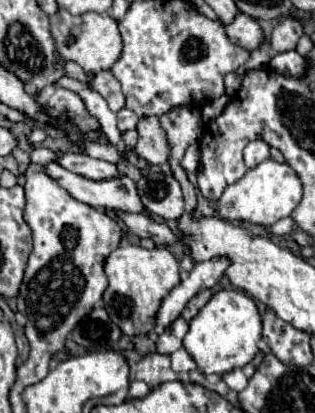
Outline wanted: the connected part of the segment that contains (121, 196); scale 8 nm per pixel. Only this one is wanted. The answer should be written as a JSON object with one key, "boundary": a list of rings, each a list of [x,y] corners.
{"boundary":[[[55,161],[45,165],[45,173],[51,179],[55,179],[57,185],[67,189],[67,193],[73,195],[77,201],[87,203],[91,207],[121,209],[129,213],[147,213],[137,195],[135,183],[125,175],[115,177],[115,181],[91,181],[87,177],[67,171]]]}

